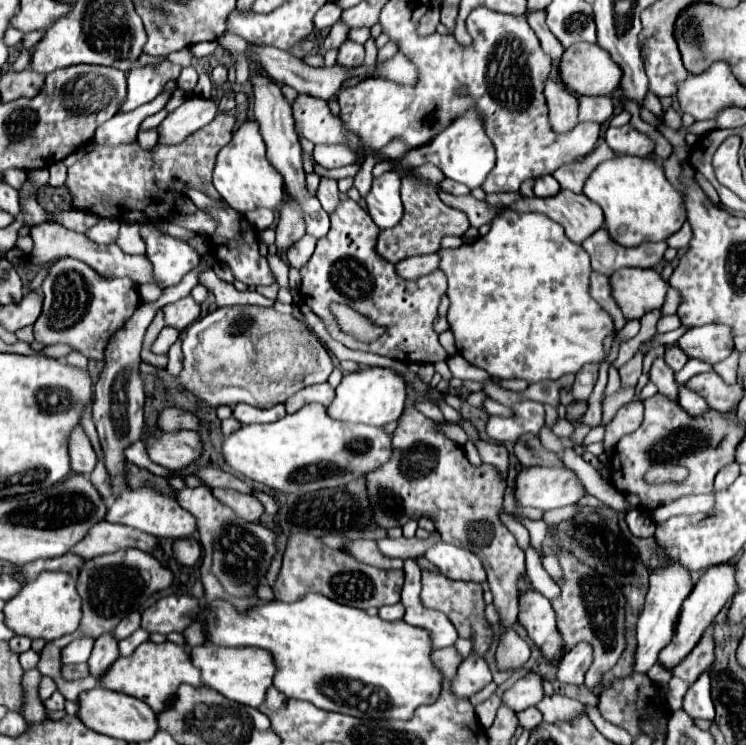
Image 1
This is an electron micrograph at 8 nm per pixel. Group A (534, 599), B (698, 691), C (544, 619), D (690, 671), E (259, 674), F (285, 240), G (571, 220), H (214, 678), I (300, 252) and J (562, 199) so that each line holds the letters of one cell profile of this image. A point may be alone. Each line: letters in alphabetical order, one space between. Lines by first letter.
A C
B
D
E H
F
G J
I

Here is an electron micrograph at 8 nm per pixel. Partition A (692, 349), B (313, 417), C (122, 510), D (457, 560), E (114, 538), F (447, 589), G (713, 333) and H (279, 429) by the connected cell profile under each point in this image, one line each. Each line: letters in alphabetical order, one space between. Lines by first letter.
A G
B H
C
D
E
F

